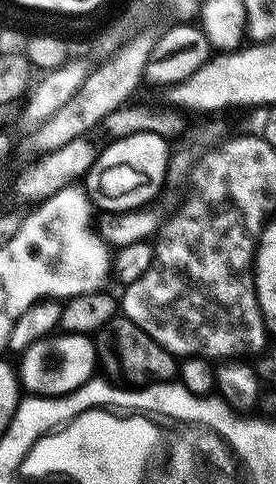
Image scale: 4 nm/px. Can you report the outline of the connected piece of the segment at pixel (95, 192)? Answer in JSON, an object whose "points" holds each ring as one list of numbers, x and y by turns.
{"points":[[134,134,107,145,100,149,93,168,85,175,85,189,92,207,113,214,150,207,167,178,167,165,171,162,168,139,156,134]]}

